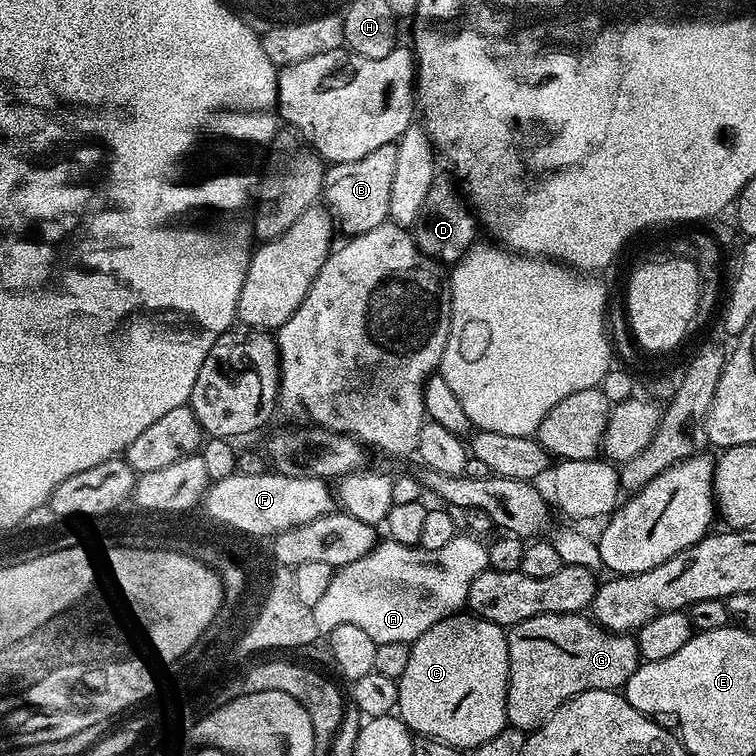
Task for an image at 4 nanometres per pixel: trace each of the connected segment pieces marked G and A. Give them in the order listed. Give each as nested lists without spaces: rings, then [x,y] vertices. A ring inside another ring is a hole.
[[[579,612],[542,614],[511,625],[508,638],[507,723],[531,734],[570,698],[586,690],[620,690],[642,663],[637,637],[601,628]]]
[[[458,534],[437,552],[426,551],[418,546],[399,544],[388,538],[377,543],[372,552],[358,562],[350,562],[345,568],[333,571],[332,580],[326,586],[322,598],[312,608],[312,617],[320,634],[327,634],[338,626],[349,624],[358,626],[374,638],[378,645],[382,642],[402,642],[411,645],[430,626],[449,615],[450,609],[444,605],[444,591],[449,588],[456,592],[460,584],[456,581],[456,572],[452,568],[472,568],[471,570],[484,570],[490,566],[487,545],[472,534]]]

